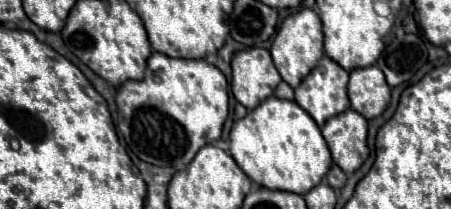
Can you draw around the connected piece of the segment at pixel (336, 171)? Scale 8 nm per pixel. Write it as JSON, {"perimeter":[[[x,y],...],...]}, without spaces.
{"perimeter":[[[331,165],[331,169],[327,171],[325,181],[327,181],[333,189],[341,189],[341,187],[345,185],[345,181],[347,181],[347,175],[345,175],[337,165]]]}

